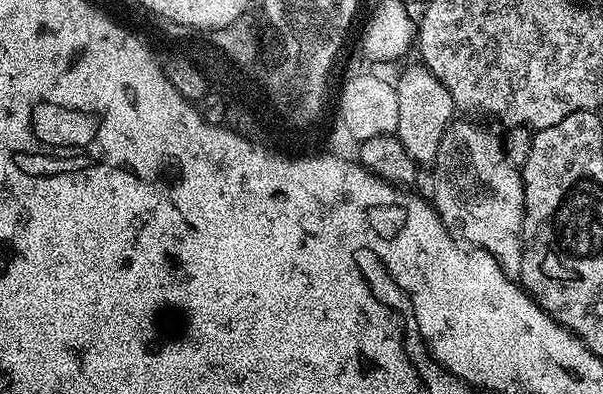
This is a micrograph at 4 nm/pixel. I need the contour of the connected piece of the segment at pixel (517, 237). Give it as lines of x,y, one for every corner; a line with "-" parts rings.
452,121
437,148
433,205
444,223
463,233
464,243
489,252
508,278
518,279
523,255
523,175
507,158
500,135
478,126
478,121
459,121

